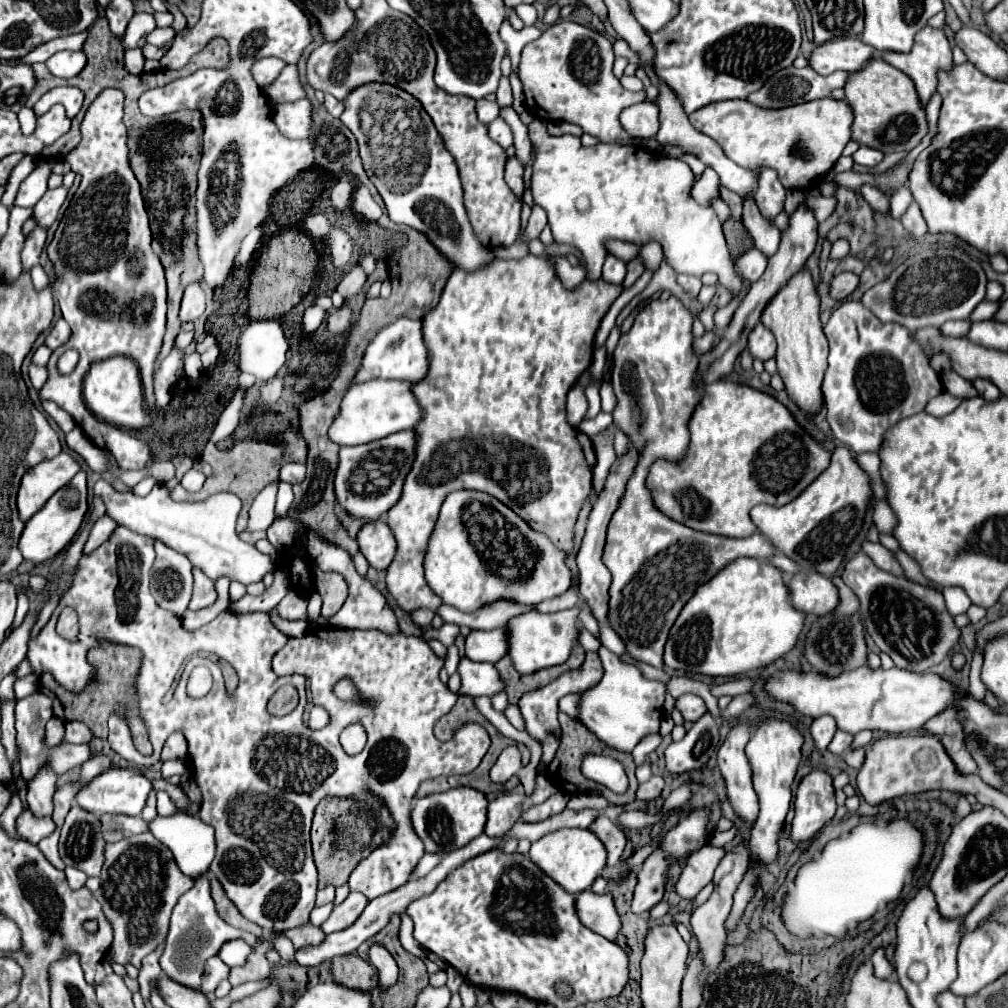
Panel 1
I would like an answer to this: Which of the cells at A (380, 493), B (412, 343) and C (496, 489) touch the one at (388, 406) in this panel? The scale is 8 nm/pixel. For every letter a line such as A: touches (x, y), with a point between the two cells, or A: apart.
A: touches (378, 438)
B: touches (385, 378)
C: touches (419, 404)

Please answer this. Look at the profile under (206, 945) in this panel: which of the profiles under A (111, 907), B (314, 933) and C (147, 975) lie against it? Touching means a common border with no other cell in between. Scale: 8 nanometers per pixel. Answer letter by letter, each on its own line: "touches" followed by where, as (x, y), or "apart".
A: touches (173, 909)
B: touches (291, 941)
C: touches (159, 959)

